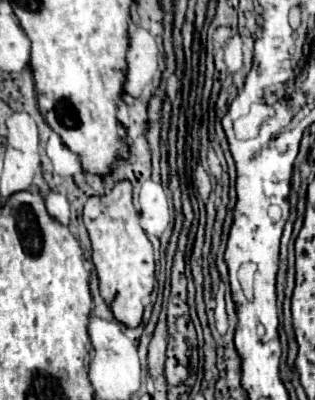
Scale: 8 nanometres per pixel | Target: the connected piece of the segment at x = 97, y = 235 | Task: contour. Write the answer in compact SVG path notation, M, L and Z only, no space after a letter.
M119 182L109 196L93 196L85 204L83 220L93 246L93 264L99 274L99 290L113 318L127 328L135 328L143 318L143 300L149 298L155 286L153 246L145 236L139 214L133 206L133 188L130 182Z

